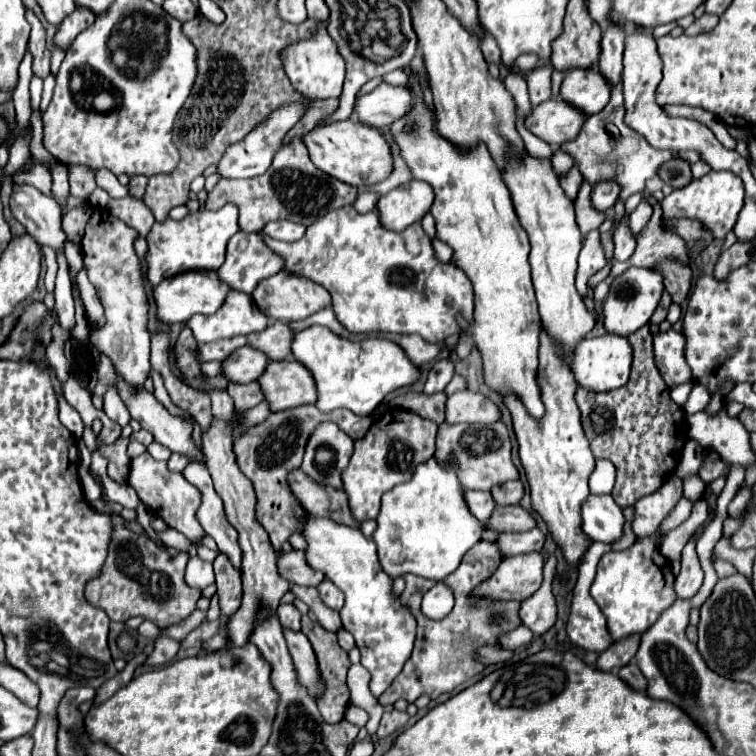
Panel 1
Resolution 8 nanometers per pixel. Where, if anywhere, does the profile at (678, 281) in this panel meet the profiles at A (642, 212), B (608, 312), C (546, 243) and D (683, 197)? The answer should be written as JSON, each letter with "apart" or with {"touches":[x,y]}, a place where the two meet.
{"A":"apart","B":{"touches":[661,275]},"C":"apart","D":"apart"}

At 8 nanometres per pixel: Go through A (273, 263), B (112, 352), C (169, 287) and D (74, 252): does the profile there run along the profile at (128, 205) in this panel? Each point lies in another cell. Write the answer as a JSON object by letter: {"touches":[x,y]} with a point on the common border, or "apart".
{"A":"apart","B":{"touches":[127,224]},"C":"apart","D":"apart"}

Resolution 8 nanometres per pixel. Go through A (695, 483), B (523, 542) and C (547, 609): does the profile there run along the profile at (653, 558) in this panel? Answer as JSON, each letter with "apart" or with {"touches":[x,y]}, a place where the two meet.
{"A":{"touches":[690,499]},"B":"apart","C":"apart"}

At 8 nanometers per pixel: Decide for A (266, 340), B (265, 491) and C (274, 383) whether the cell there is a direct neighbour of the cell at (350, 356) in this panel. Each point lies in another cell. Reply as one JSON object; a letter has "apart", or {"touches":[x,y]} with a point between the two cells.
{"A":{"touches":[291,344]},"B":{"touches":[341,408]},"C":{"touches":[310,374]}}

